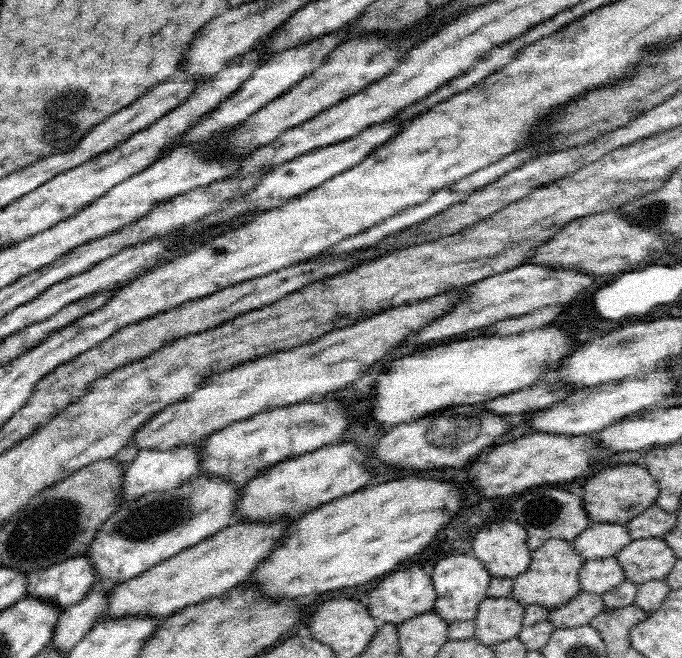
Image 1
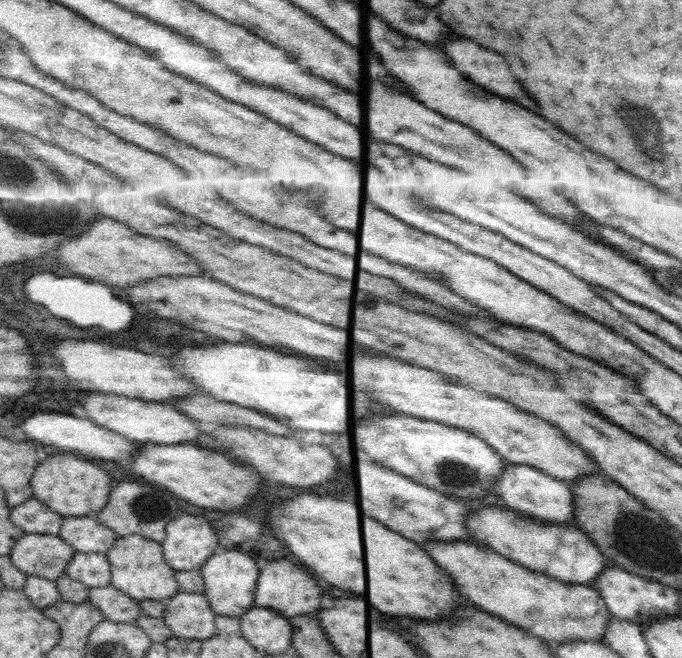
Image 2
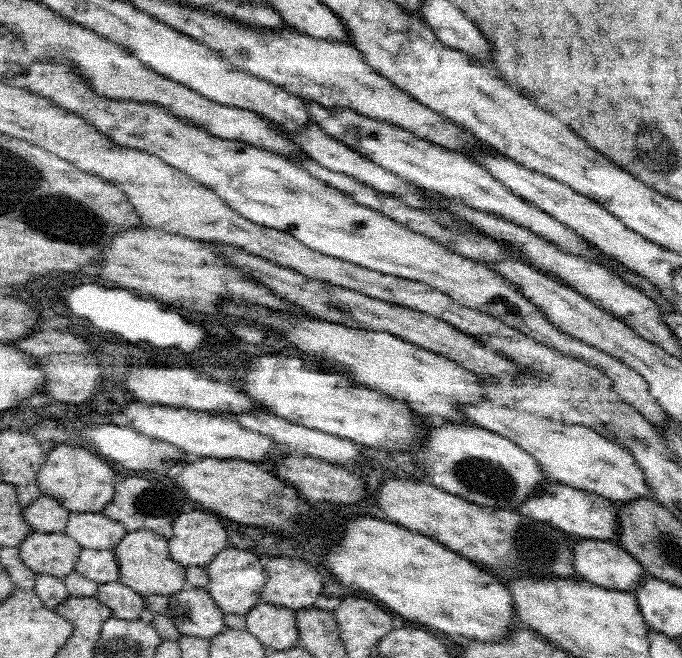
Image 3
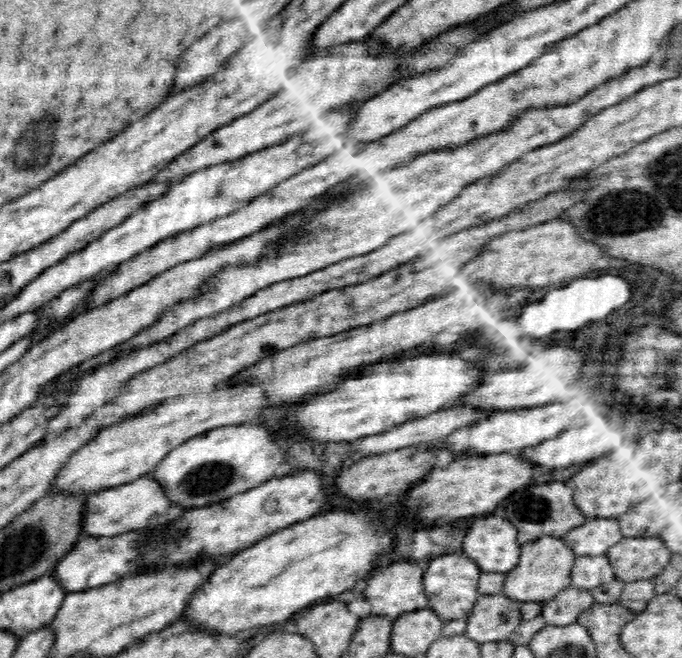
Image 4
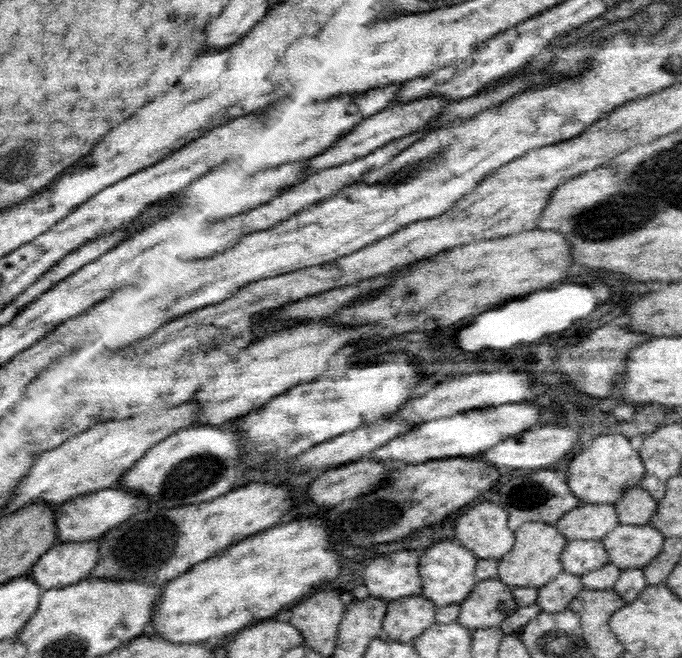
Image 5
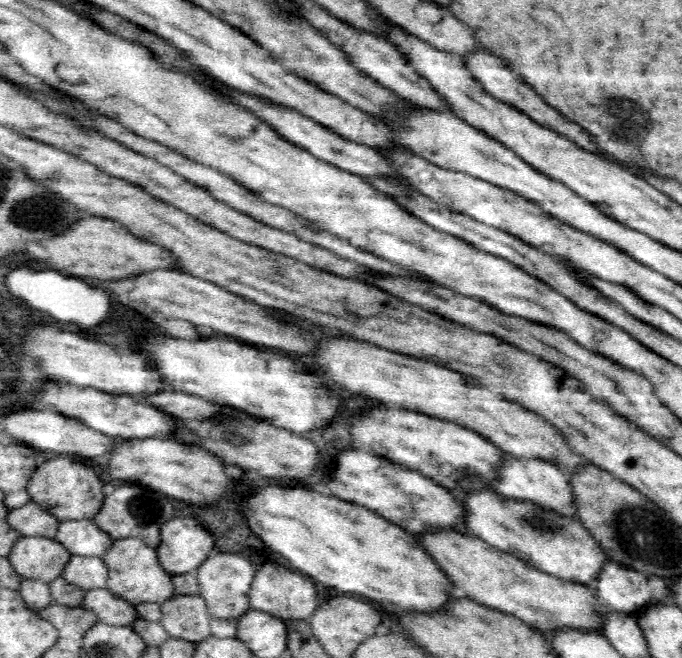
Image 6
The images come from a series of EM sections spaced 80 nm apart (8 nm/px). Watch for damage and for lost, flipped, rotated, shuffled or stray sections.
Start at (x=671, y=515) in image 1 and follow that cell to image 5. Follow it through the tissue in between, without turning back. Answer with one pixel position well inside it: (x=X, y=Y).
(x=637, y=506)

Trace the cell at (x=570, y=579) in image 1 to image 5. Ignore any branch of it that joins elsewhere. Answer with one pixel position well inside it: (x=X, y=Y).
(x=534, y=561)

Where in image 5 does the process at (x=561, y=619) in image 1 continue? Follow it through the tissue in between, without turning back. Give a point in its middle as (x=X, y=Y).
(x=557, y=595)

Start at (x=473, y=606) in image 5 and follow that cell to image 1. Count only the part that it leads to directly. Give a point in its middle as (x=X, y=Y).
(x=499, y=618)

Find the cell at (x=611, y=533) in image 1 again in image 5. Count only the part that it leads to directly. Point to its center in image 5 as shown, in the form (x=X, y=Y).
(x=589, y=521)

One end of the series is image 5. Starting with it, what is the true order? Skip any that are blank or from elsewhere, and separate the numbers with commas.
5, 3, 4, 2, 6, 1

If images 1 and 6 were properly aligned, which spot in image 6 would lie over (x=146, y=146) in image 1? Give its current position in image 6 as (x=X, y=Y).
(x=535, y=146)

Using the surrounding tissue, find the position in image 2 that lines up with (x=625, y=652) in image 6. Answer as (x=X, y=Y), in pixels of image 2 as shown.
(x=614, y=652)

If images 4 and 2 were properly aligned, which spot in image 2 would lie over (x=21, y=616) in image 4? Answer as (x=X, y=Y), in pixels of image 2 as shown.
(x=652, y=612)

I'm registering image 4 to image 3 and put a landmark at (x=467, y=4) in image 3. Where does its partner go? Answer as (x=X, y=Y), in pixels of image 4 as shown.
(x=219, y=6)

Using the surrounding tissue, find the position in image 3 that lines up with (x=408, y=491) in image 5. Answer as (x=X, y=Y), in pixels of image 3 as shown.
(x=278, y=497)

